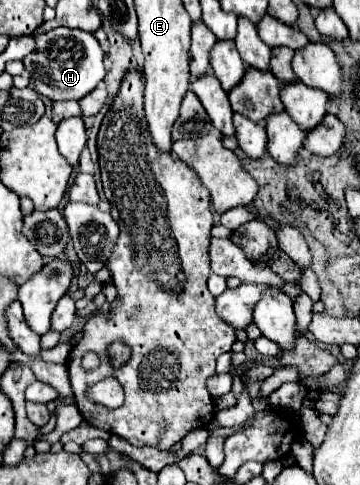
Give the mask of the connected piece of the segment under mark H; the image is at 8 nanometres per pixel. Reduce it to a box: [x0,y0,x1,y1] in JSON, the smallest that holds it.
[23,27,105,101]

